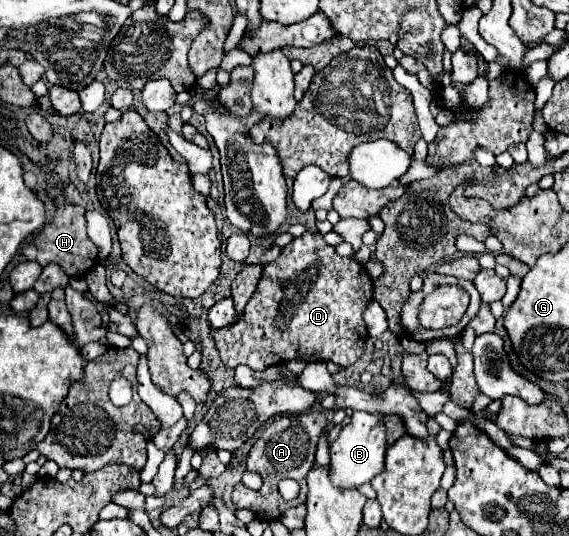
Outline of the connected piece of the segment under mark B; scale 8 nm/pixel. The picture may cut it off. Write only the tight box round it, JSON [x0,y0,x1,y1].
[330,412,386,490]

